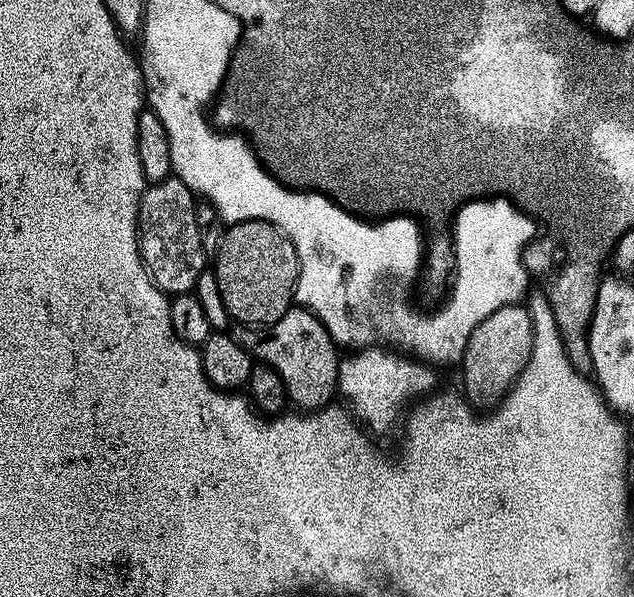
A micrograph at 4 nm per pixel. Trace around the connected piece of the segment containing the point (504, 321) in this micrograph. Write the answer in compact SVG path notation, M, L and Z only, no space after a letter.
M517 302L502 306L502 310L494 310L486 322L478 322L474 326L474 334L470 334L470 342L466 342L466 350L462 361L464 368L463 395L473 405L492 404L504 399L511 390L522 370L530 362L537 325L534 316L524 309L523 303Z

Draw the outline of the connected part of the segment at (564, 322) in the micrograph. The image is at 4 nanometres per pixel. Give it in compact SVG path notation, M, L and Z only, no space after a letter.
M576 256L557 270L556 277L548 288L547 307L554 314L554 322L560 327L566 358L570 358L572 365L581 374L592 372L592 355L588 349L588 327L592 325L592 315L601 279L600 264L594 257Z

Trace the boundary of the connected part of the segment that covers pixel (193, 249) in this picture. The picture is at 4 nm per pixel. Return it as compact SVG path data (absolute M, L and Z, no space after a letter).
M169 178L148 184L140 198L138 239L140 259L152 275L152 281L165 294L188 294L196 287L206 269L204 263L204 232L196 213L197 197L180 180Z

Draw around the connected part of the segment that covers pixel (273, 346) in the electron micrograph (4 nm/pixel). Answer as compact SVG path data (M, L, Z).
M293 306L271 326L240 326L234 335L261 365L274 369L284 383L287 399L297 409L319 410L333 403L340 383L341 353L326 326L309 308Z

